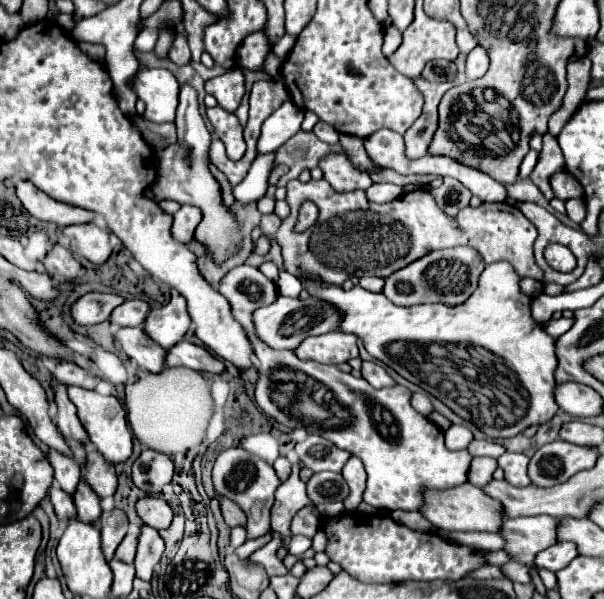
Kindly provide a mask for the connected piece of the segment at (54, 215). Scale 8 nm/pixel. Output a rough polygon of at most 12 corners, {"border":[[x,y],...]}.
{"border":[[30,181],[16,183],[22,205],[58,227],[92,223],[94,213],[48,197]]}

